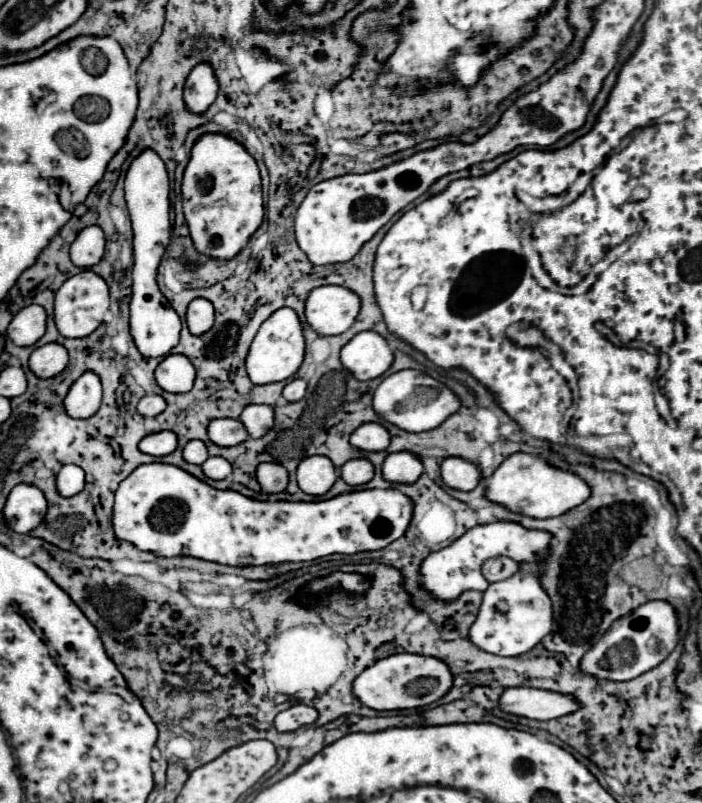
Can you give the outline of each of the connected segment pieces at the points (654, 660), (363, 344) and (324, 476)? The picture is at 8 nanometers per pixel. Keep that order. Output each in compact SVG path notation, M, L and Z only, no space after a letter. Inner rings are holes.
M649 601L629 615L617 619L609 631L581 657L581 671L603 681L629 681L657 667L677 645L679 621L675 609L665 601Z
M363 331L341 349L339 359L355 379L369 381L391 367L393 353L379 333Z
M313 455L309 459L303 459L303 465L297 467L299 489L307 495L321 497L333 487L335 481L337 481L337 471L333 463L329 463L329 457Z

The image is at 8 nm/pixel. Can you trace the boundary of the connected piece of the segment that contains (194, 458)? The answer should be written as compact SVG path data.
M193 439L189 441L185 447L183 447L183 459L187 463L195 463L195 465L203 465L203 461L209 457L207 449L205 449L205 443Z

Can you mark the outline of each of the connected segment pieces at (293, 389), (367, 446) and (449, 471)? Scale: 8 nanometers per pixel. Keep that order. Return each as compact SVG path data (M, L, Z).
M293 379L293 381L289 381L289 383L285 385L283 397L285 397L285 401L289 401L289 403L301 401L303 395L305 395L305 389L307 389L307 383L305 383L303 379Z
M363 423L357 431L351 435L353 447L361 451L385 451L389 447L389 433L379 423Z
M447 457L441 463L441 479L447 487L457 491L471 491L477 487L481 479L481 471L477 465L459 459L459 457Z

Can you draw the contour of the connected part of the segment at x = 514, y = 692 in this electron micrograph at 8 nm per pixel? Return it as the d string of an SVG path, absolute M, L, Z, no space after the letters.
M509 687L499 697L499 707L501 711L511 715L549 721L573 713L579 705L571 695L561 695L561 693L531 689L531 687Z

